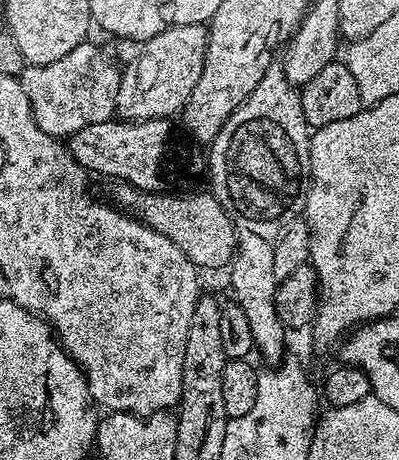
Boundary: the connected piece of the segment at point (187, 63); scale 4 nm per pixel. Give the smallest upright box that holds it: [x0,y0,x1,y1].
[115,24,207,121]

